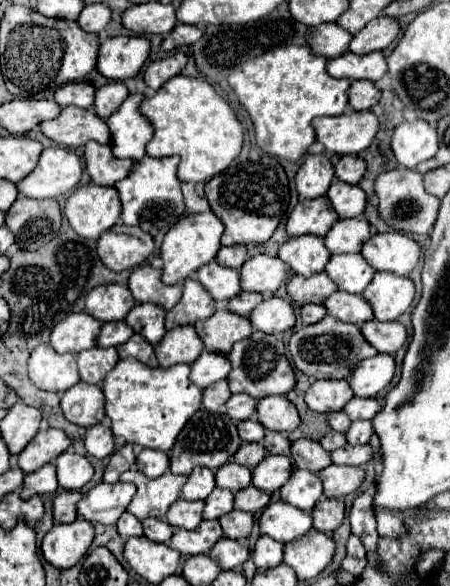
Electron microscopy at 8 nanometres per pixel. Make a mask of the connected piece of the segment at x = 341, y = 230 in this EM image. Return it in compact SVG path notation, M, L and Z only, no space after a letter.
M340 219L324 237L330 253L360 253L362 245L372 237L366 219Z

